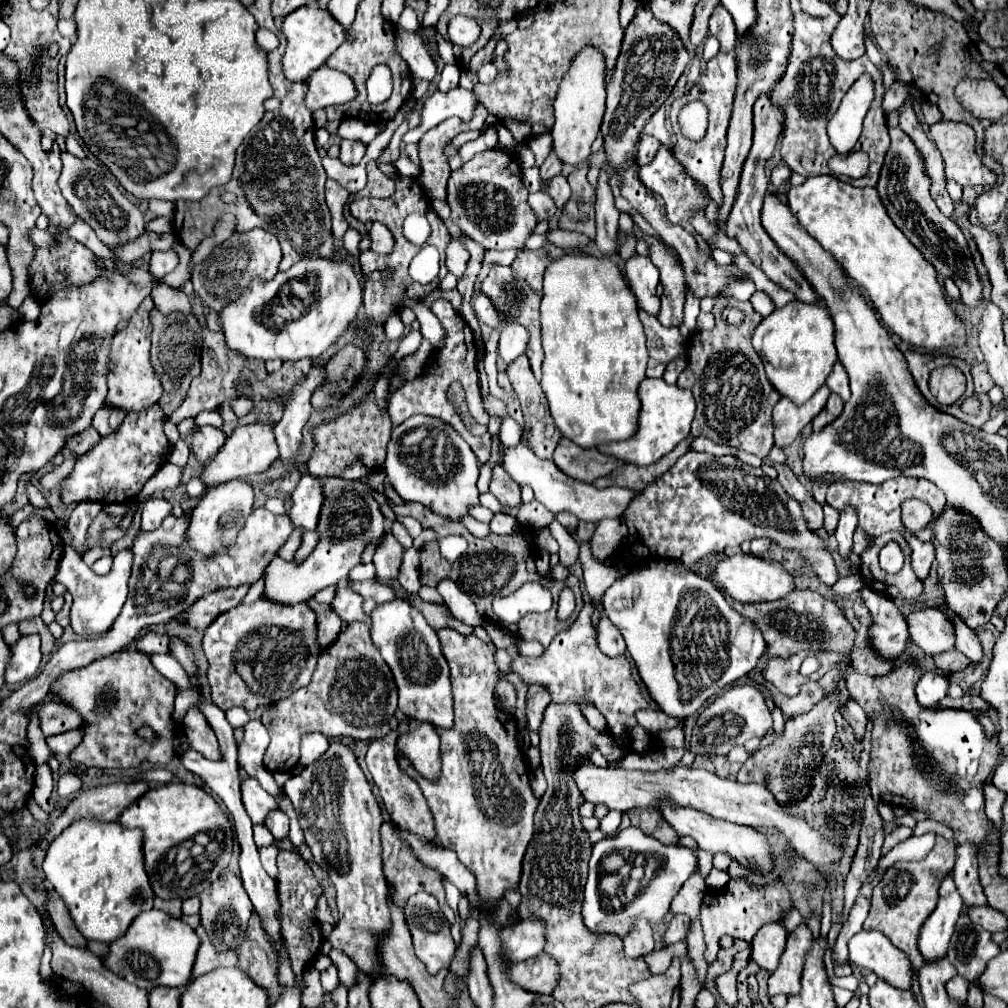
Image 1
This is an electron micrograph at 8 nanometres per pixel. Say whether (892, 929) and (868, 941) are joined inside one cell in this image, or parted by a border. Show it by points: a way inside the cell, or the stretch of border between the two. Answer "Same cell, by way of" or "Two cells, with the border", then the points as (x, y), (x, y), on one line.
Two cells, with the border (863, 929), (865, 931), (878, 931), (884, 934), (894, 946), (897, 946), (908, 955), (909, 961), (916, 972)

